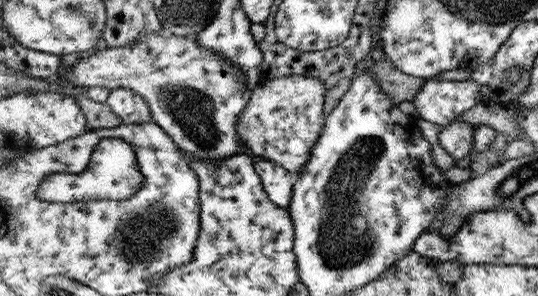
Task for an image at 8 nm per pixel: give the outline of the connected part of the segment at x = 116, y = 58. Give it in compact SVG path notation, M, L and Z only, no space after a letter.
M166 31L155 32L155 34L147 34L143 36L141 40L137 40L134 44L128 46L112 46L107 47L103 51L96 51L93 54L83 55L83 57L77 61L77 64L73 67L73 71L68 74L64 74L62 69L59 71L58 76L66 76L69 85L76 86L77 88L96 88L96 86L102 86L102 88L110 88L112 91L118 88L130 88L139 92L150 103L152 112L154 114L154 122L161 124L162 128L168 132L168 134L178 143L181 150L187 151L193 158L228 158L232 154L238 152L238 132L236 132L236 122L238 122L238 114L243 112L250 100L252 89L248 89L248 81L246 81L246 75L244 71L240 70L237 66L234 66L225 60L223 56L219 55L219 52L215 50L209 50L209 48L203 48L202 44L199 44L199 39L188 39L187 36L178 36Z

